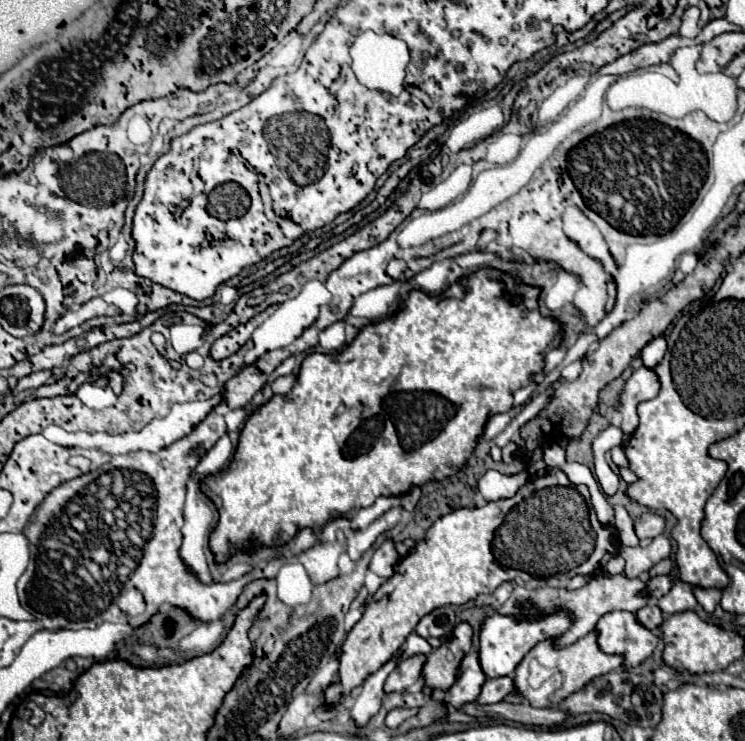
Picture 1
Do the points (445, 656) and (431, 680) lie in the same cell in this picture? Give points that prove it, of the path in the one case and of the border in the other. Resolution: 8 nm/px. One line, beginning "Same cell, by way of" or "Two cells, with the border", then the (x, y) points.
Same cell, by way of (432, 667)

